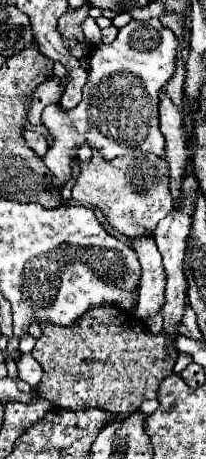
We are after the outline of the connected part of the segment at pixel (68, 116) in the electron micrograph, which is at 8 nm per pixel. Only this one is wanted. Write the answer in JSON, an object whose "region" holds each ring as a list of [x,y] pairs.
{"region":[[[158,19],[148,21],[130,21],[126,27],[118,31],[118,37],[110,45],[96,45],[90,49],[88,55],[88,81],[84,85],[82,101],[70,109],[62,111],[58,105],[48,105],[42,111],[42,125],[52,135],[52,145],[44,155],[44,163],[52,173],[52,189],[62,189],[72,179],[72,159],[82,143],[88,143],[92,149],[100,151],[104,159],[116,159],[124,153],[124,149],[140,149],[144,153],[164,155],[164,135],[160,133],[158,125],[158,101],[164,83],[172,77],[174,71],[174,57],[176,57],[178,39],[172,31],[160,27]]]}

